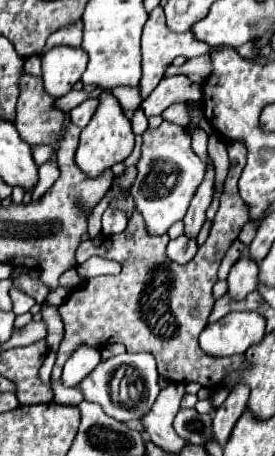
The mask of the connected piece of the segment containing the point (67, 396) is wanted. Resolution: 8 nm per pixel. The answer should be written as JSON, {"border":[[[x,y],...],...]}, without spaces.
{"border":[[[228,174],[228,182],[226,182],[226,190],[222,192],[222,202],[215,215],[213,225],[208,236],[208,240],[199,248],[198,254],[194,256],[194,260],[190,260],[186,266],[178,266],[174,262],[170,262],[166,258],[166,244],[168,244],[168,236],[148,236],[146,228],[144,228],[144,220],[140,216],[140,212],[136,210],[132,214],[132,218],[128,220],[128,226],[122,234],[116,236],[106,236],[102,240],[100,246],[92,246],[90,240],[84,240],[78,250],[76,250],[76,260],[86,262],[90,256],[102,256],[108,260],[116,260],[122,266],[122,272],[118,276],[98,276],[88,280],[88,284],[84,288],[74,290],[66,302],[58,308],[58,314],[62,318],[64,324],[64,338],[60,342],[60,350],[58,350],[58,360],[54,364],[52,370],[52,390],[54,390],[54,402],[56,404],[66,404],[66,406],[78,406],[84,400],[84,394],[78,386],[68,388],[62,384],[60,376],[62,376],[62,364],[72,356],[72,352],[78,346],[90,346],[96,350],[102,350],[108,344],[120,342],[126,346],[126,352],[150,352],[156,358],[156,366],[160,376],[172,380],[172,382],[198,382],[202,388],[216,388],[222,386],[224,378],[230,372],[238,372],[238,370],[246,370],[248,362],[245,360],[244,354],[234,355],[231,357],[212,357],[202,352],[202,348],[198,346],[198,336],[200,332],[206,328],[208,324],[208,316],[214,308],[214,296],[212,296],[212,286],[218,280],[218,266],[220,260],[224,258],[226,250],[230,248],[230,244],[238,238],[242,226],[248,222],[248,206],[242,202],[242,198],[238,196],[238,178],[240,174]]]}

